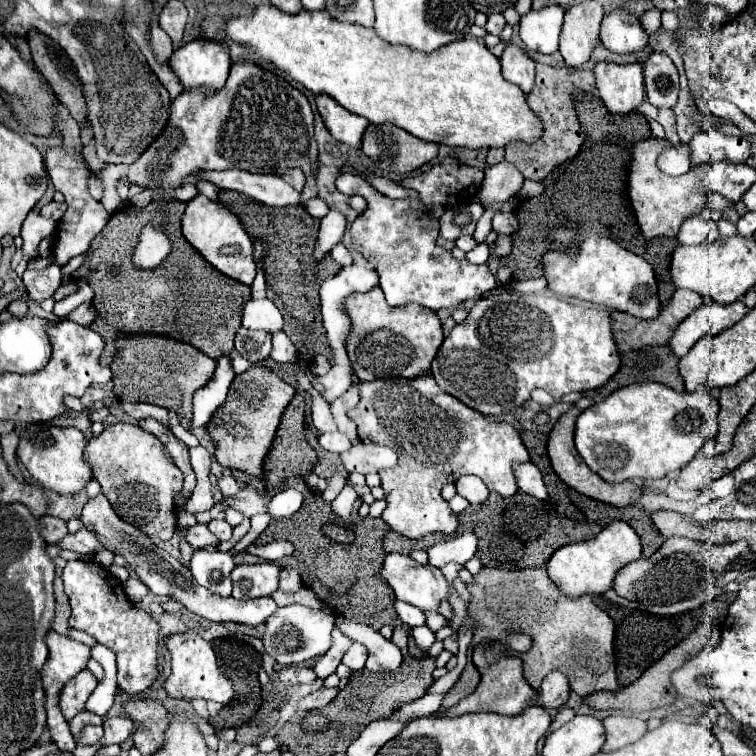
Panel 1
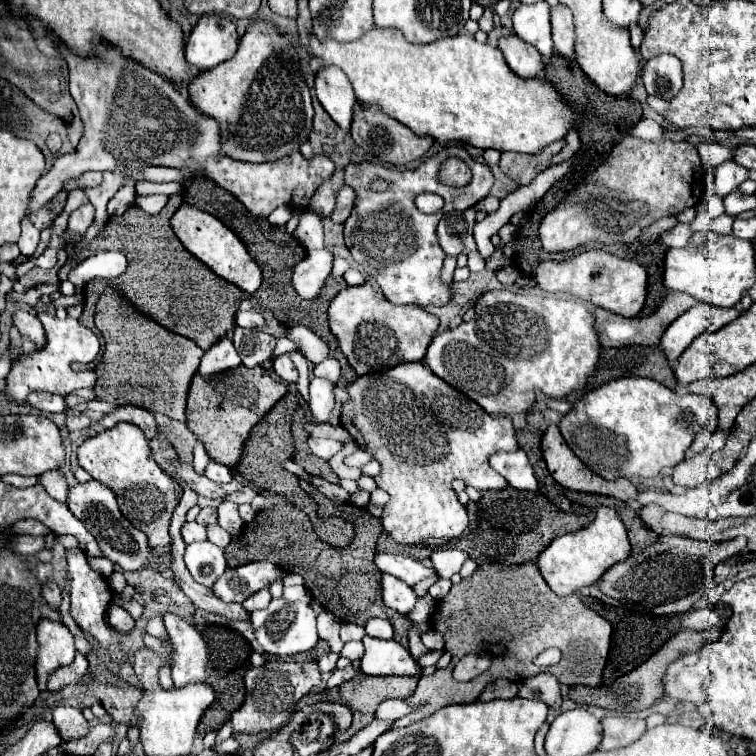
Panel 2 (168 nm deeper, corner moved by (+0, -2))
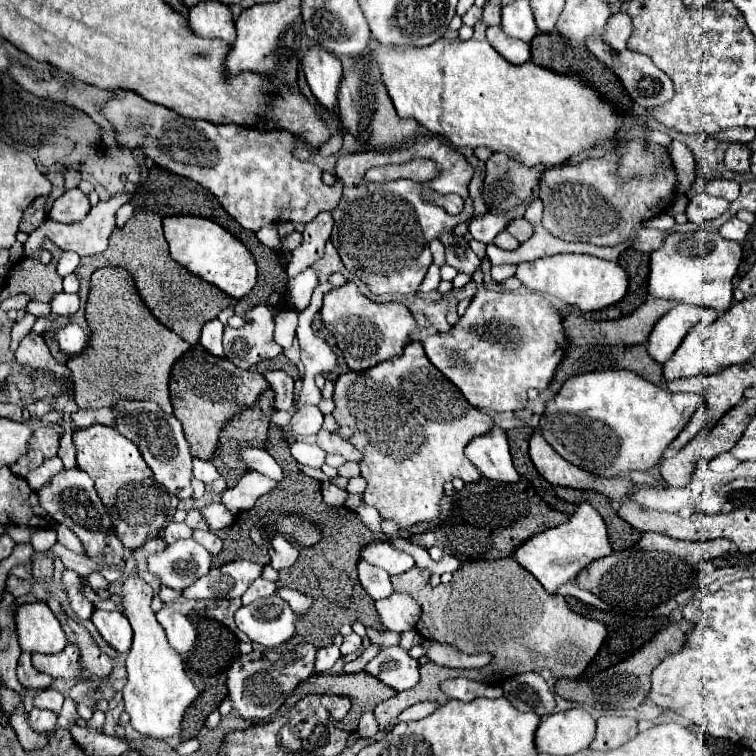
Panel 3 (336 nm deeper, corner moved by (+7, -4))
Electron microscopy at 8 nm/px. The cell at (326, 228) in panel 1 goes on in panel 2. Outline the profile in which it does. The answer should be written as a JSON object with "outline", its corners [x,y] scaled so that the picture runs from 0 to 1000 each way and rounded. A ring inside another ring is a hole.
{"outline":[[[431,325],[426,331],[410,331],[407,339],[389,354],[386,376],[399,394],[415,394],[429,378],[429,370],[434,368],[437,357],[439,331]]]}

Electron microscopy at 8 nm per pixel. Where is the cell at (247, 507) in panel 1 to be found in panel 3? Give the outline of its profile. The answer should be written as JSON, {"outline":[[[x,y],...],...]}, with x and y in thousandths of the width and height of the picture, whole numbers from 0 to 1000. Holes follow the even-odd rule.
{"outline":[[[155,529],[147,542],[152,545],[152,569],[171,579],[187,598],[192,614],[202,622],[205,635],[218,643],[226,653],[231,653],[239,661],[253,659],[255,646],[254,634],[254,608],[250,598],[250,587],[242,577],[239,558],[229,548],[218,548],[205,532],[197,529]]]}

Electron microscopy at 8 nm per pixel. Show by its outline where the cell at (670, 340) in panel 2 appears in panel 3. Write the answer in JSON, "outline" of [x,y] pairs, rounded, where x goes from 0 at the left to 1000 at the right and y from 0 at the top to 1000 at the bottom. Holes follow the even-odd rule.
{"outline":[[[896,402],[882,415],[877,415],[861,437],[856,466],[872,479],[882,479],[890,466],[903,452],[911,434],[917,434],[927,421],[927,407],[914,402]]]}

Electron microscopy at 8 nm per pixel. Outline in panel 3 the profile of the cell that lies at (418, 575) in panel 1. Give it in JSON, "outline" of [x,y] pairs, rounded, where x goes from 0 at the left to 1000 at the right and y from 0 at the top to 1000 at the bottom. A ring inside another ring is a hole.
{"outline":[[[515,714],[491,717],[478,728],[478,738],[491,743],[493,749],[501,749],[512,754],[515,759],[533,759],[549,749],[546,735],[541,735],[533,728],[525,728]]]}

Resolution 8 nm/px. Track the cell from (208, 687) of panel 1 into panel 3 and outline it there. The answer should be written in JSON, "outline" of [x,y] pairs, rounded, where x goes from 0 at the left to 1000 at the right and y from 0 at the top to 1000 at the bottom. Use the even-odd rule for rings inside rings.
{"outline":[[[216,802],[210,810],[208,810],[208,820],[210,825],[218,831],[221,836],[221,847],[224,852],[239,862],[239,865],[247,865],[255,852],[258,852],[258,831],[255,825],[237,810],[231,810],[229,804],[224,802]]]}

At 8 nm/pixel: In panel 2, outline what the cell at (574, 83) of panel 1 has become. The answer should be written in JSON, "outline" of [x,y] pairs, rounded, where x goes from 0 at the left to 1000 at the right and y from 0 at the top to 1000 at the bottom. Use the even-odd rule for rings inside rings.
{"outline":[[[738,185],[733,190],[725,190],[712,204],[685,204],[685,201],[664,201],[661,222],[664,228],[680,238],[685,246],[701,243],[717,225],[725,222],[728,209],[738,204],[749,193],[749,185]]]}

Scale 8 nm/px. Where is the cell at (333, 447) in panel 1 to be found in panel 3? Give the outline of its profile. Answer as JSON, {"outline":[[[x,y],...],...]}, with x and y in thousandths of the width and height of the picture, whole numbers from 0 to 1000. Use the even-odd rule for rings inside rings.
{"outline":[[[390,585],[385,587],[385,603],[403,616],[411,619],[425,619],[430,611],[433,598],[427,593],[422,593],[419,587],[409,587],[409,585]]]}

